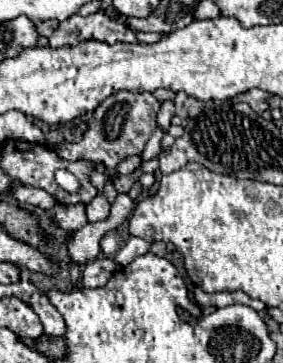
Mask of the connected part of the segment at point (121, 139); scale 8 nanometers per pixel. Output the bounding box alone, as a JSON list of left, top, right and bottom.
[50,91,160,175]

